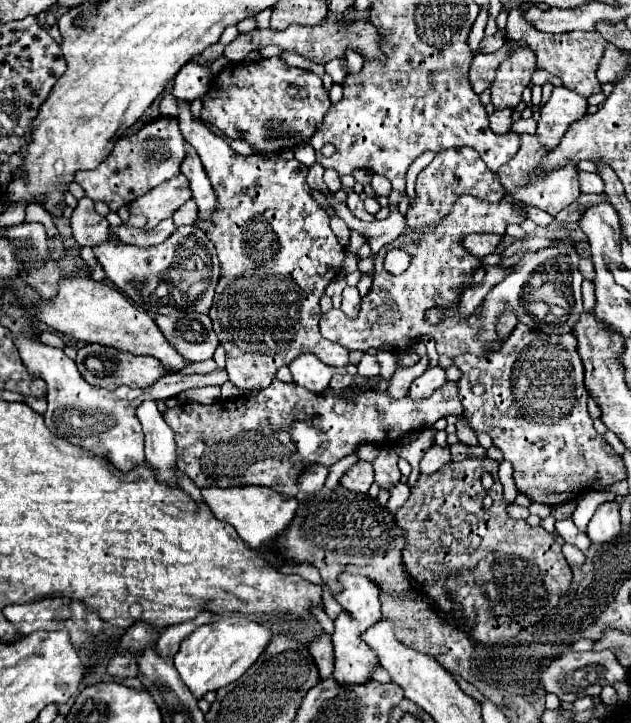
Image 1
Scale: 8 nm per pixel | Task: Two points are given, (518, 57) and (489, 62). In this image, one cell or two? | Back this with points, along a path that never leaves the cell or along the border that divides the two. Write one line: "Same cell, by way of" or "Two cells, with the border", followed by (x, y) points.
Two cells, with the border (489, 89), (493, 80), (495, 80), (496, 69), (499, 67), (499, 64), (502, 64), (505, 58), (507, 58), (508, 53), (518, 46), (518, 41)

